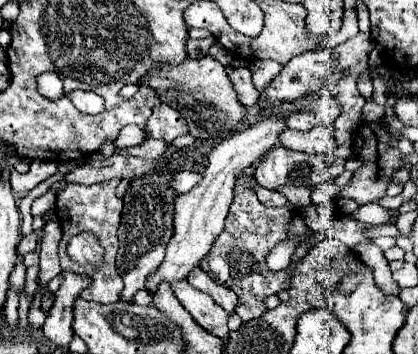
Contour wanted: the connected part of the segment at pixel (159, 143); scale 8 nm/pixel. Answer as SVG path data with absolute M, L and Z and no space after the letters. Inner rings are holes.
M148 138L141 145L125 148L116 152L120 155L137 156L145 160L156 161L165 152L168 144L161 139Z

